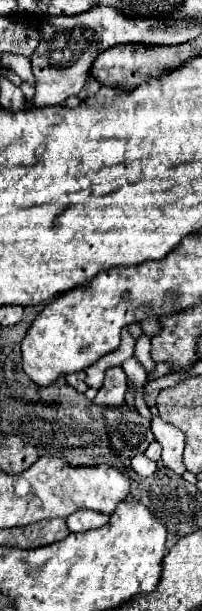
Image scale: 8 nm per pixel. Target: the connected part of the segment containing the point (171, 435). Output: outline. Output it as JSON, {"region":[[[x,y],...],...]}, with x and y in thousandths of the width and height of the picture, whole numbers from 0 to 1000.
{"region":[[[757,682],[748,705],[807,732],[807,745],[797,745],[807,761],[827,768],[866,771],[876,777],[906,777],[916,774],[916,758],[906,758],[906,725],[916,725],[916,718],[906,718],[906,709],[876,699],[847,699],[837,692],[817,692],[797,682]]]}

